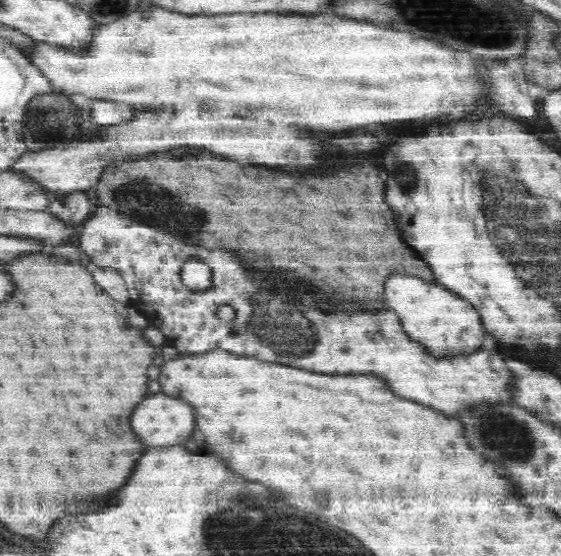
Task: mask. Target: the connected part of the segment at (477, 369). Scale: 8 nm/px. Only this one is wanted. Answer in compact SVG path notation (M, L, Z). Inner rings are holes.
M99 203L85 219L79 243L89 266L115 269L123 276L135 309L145 313L169 341L179 339L179 343L169 345L183 355L227 350L229 343L237 341L237 351L231 351L235 355L255 355L321 373L377 371L393 383L397 395L417 399L451 417L461 417L475 405L517 405L517 379L513 379L513 371L501 355L477 351L467 359L433 359L403 333L393 311L323 315L315 309L297 307L297 303L285 303L285 299L275 301L273 295L243 275L239 263L227 251L185 245L175 235L153 229L108 204ZM187 257L199 257L213 267L213 285L207 291L189 289L182 282L181 265Z

